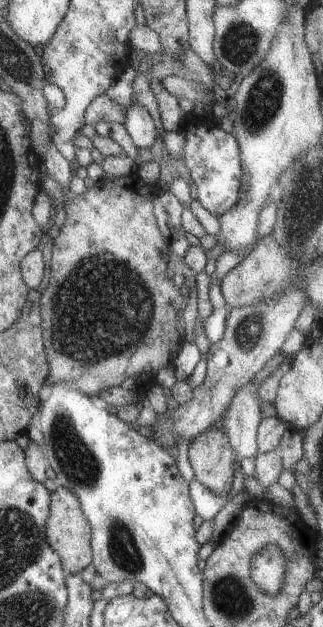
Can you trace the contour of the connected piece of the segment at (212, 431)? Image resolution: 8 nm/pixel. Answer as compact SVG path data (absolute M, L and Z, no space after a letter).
M217 424L200 432L190 440L187 449L193 478L217 495L229 491L234 474L232 464L240 458L230 446L227 434L220 427Z

